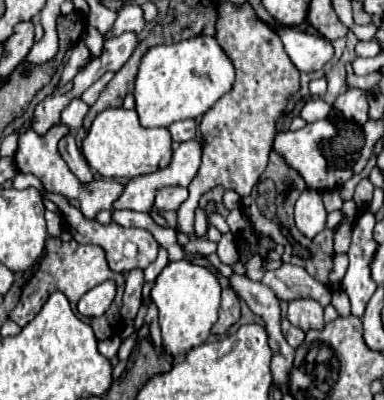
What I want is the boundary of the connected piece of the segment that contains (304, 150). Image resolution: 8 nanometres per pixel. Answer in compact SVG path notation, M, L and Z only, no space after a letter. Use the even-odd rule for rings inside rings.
M319 120L319 122L311 122L301 130L287 130L287 132L279 132L273 140L273 150L285 160L285 164L289 168L293 168L295 172L301 174L301 178L305 180L307 188L313 190L329 190L335 186L341 186L343 182L347 182L353 174L351 174L351 166L353 162L359 158L359 154L353 156L343 156L343 158L329 158L323 154L321 144L333 140L337 134L335 126L329 120Z

